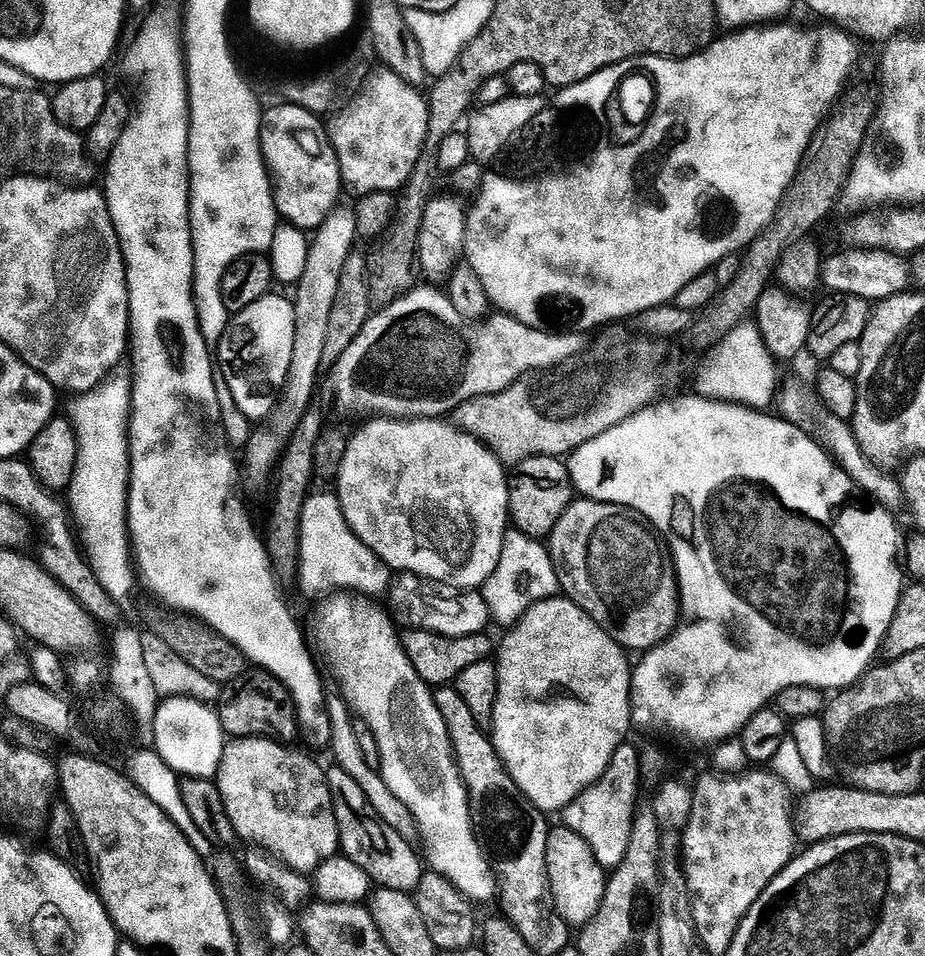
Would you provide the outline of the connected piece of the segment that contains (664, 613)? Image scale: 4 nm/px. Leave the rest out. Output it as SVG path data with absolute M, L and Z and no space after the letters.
M576 498L558 518L550 542L552 562L562 573L558 584L563 595L586 610L586 614L606 629L621 648L632 654L643 654L672 635L672 629L678 623L678 590L666 563L665 549L651 527L631 515L621 514L614 504Z

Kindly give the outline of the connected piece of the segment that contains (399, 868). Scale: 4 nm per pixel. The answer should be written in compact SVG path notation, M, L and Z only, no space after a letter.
M337 766L327 769L328 789L334 802L336 821L340 831L340 852L356 863L369 876L371 883L381 889L415 893L426 871L421 857L404 841L403 831L389 828L376 816L366 795L346 770Z

